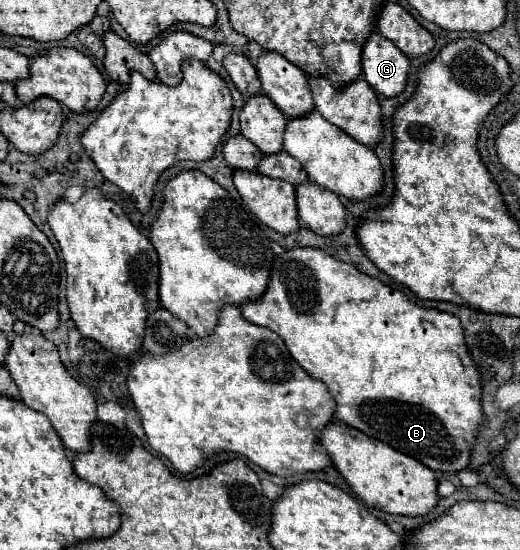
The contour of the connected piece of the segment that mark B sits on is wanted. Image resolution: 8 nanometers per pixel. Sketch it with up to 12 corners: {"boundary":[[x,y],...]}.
{"boundary":[[319,248],[243,304],[339,422],[435,472],[485,424],[463,326]]}

